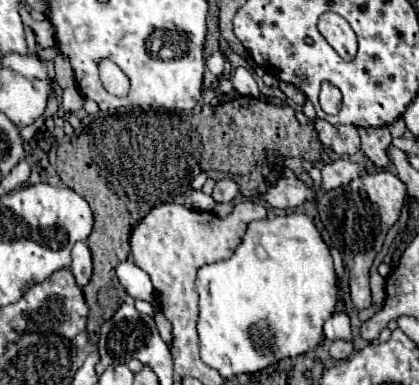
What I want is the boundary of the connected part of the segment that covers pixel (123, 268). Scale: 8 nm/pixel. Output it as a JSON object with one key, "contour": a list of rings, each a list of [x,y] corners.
{"contour":[[[130,258],[120,262],[116,268],[116,276],[120,280],[120,284],[124,286],[126,294],[132,300],[146,300],[146,302],[154,302],[154,286],[150,282],[150,276],[140,270]]]}

